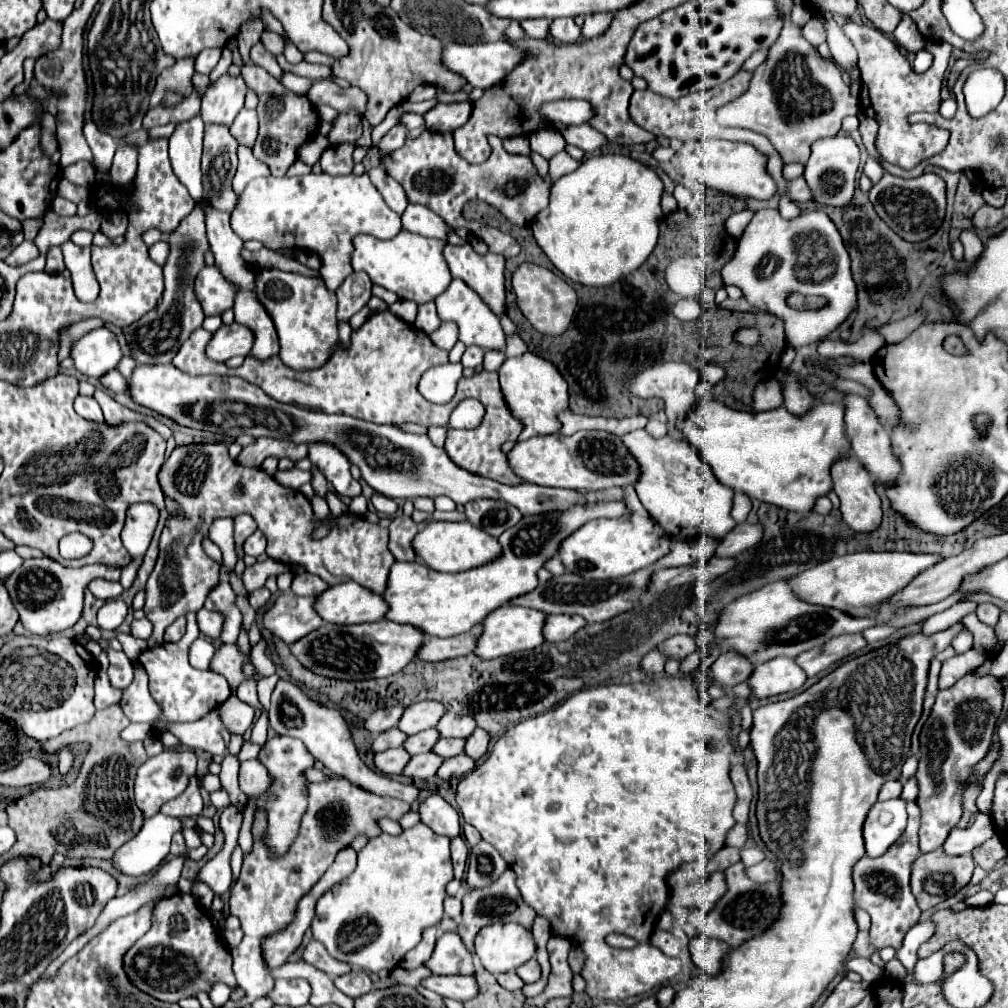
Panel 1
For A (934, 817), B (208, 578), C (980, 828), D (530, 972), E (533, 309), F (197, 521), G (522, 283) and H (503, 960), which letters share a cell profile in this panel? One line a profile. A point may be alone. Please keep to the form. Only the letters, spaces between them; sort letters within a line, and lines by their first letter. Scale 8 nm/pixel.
A
B F
C
D
E G
H

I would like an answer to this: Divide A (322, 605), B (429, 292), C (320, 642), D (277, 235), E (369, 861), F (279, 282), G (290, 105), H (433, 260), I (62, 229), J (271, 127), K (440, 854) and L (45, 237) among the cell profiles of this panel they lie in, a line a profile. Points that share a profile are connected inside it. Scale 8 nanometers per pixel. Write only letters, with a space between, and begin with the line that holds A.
A
B H
C
D
E K
F
G J
I L

